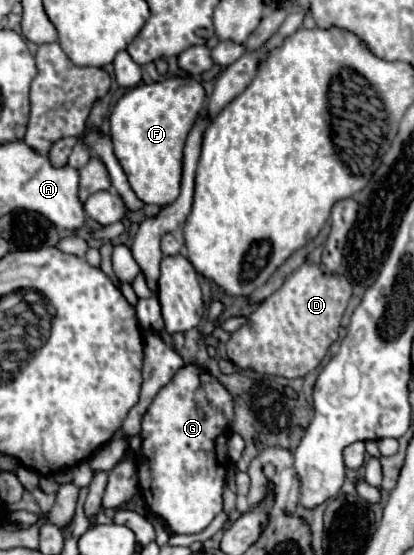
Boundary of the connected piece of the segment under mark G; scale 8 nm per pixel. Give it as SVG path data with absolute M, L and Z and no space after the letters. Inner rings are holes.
M186 365L176 377L160 389L150 409L142 419L142 449L140 449L140 485L148 507L162 517L170 533L196 535L204 531L210 521L222 511L222 489L228 469L226 441L234 417L234 401L230 393L202 367Z

